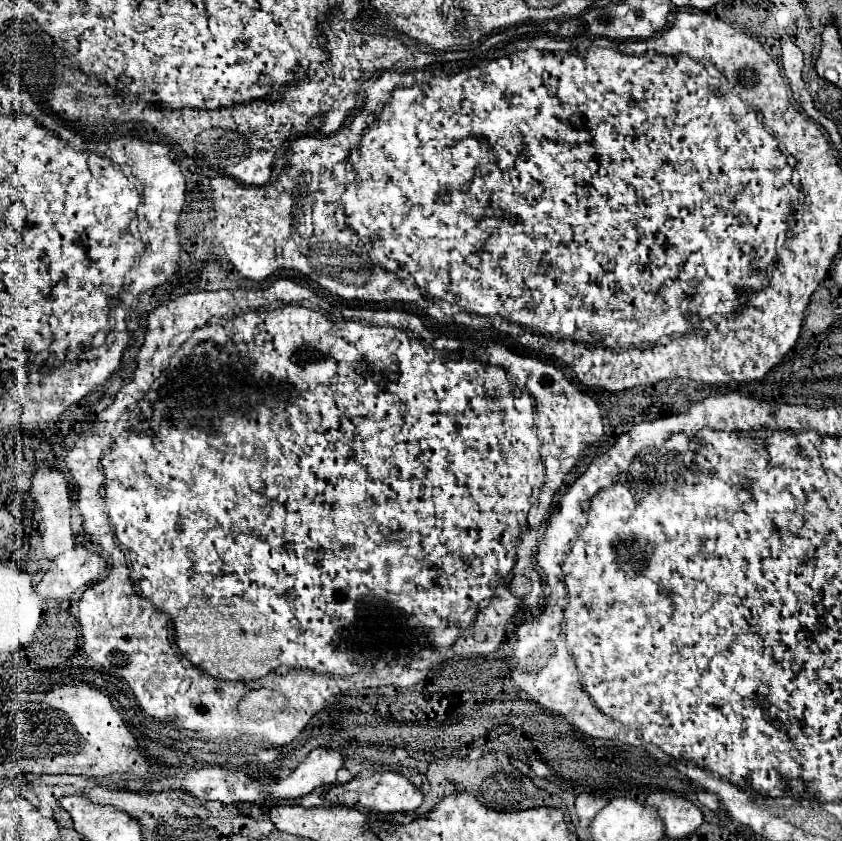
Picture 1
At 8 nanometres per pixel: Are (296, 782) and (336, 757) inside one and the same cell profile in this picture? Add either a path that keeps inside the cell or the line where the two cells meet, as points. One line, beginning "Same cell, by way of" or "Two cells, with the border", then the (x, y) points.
Same cell, by way of (298, 783)

